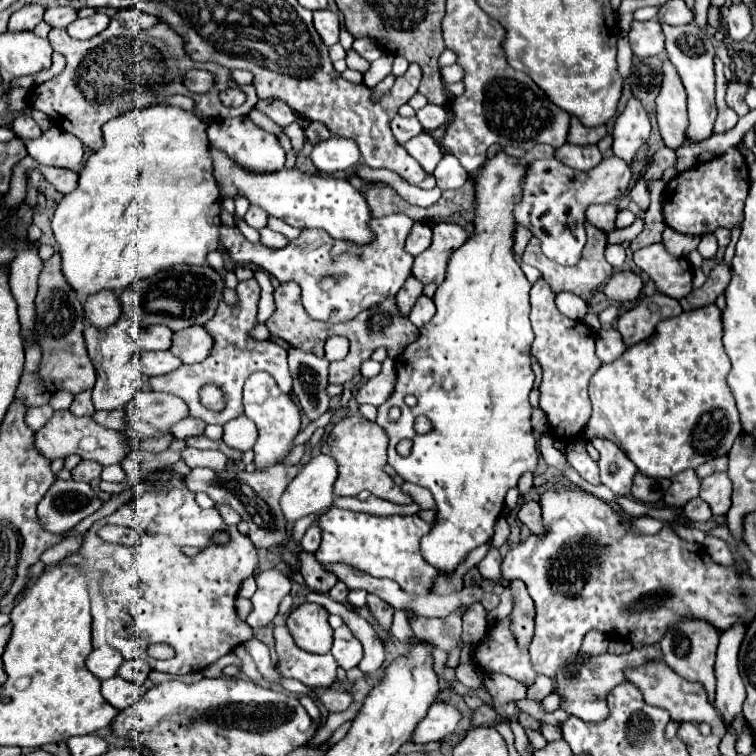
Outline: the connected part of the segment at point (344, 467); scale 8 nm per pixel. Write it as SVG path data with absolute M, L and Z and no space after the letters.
M362 416L342 418L326 438L326 444L322 446L322 452L330 454L338 462L338 478L334 484L334 494L358 496L362 490L370 490L378 498L396 504L410 504L412 498L408 498L408 494L404 494L400 488L392 492L394 480L384 472L384 466L388 462L386 448L388 448L388 436L384 434L384 428L380 428L376 422L370 422Z

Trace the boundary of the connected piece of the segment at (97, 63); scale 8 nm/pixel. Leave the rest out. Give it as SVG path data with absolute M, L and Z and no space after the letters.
M118 10L116 16L110 18L108 30L104 30L102 34L96 36L96 46L106 46L106 48L86 48L86 42L82 40L74 40L68 36L68 32L64 28L52 28L50 36L48 36L52 48L60 54L64 54L66 58L66 68L52 80L36 86L30 90L30 106L44 112L56 126L68 130L70 134L78 136L82 140L84 146L98 150L100 144L104 144L102 140L102 124L108 122L114 116L120 116L126 110L132 110L136 106L156 106L160 102L164 102L166 96L170 94L184 94L194 98L196 102L196 116L206 116L212 120L224 120L224 118L236 118L236 116L248 116L248 112L256 106L258 96L254 86L240 86L242 92L246 92L246 102L240 108L226 108L216 90L214 94L192 94L190 90L186 90L186 86L182 84L182 68L180 62L174 58L174 52L170 48L170 44L166 40L176 40L180 42L178 34L160 18L146 14L142 10Z

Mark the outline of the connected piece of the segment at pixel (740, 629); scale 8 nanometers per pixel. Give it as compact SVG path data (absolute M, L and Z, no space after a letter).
M736 622L736 626L730 626L720 634L716 656L716 710L720 712L724 724L730 724L732 718L742 712L742 702L746 698L744 682L738 672L738 650L744 640L746 628L746 622Z

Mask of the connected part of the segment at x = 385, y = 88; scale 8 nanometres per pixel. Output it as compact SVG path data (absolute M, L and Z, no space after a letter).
M390 74L390 76L386 76L380 84L376 84L372 89L372 96L374 101L380 100L383 96L386 96L388 92L390 92L390 88L392 88L392 84L394 84L394 75Z

